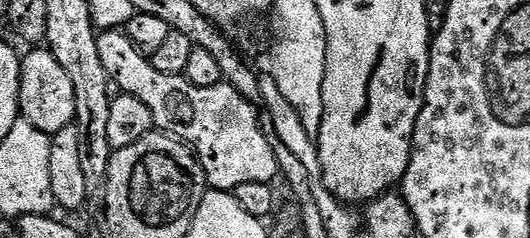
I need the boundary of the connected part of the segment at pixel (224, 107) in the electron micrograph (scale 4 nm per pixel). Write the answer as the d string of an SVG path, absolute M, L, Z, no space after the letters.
M121 30L102 31L97 41L99 58L103 58L110 81L116 87L118 84L124 95L139 98L151 110L156 131L176 136L197 153L210 189L232 192L246 182L273 184L278 179L275 153L260 129L258 109L230 84L195 86L184 76L159 74L152 59L139 54Z

